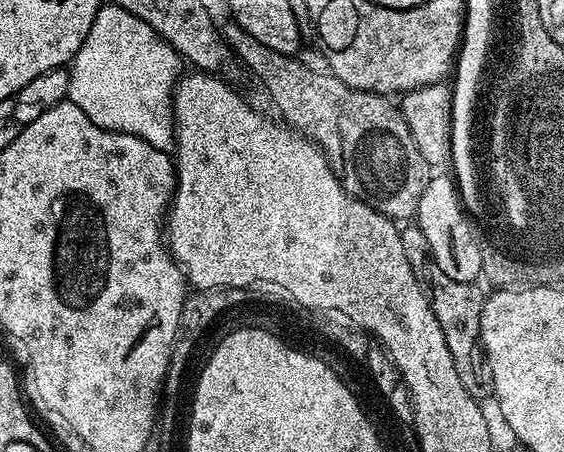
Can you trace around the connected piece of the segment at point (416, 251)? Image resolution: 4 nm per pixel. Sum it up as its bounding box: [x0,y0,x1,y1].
[402,223,494,403]

